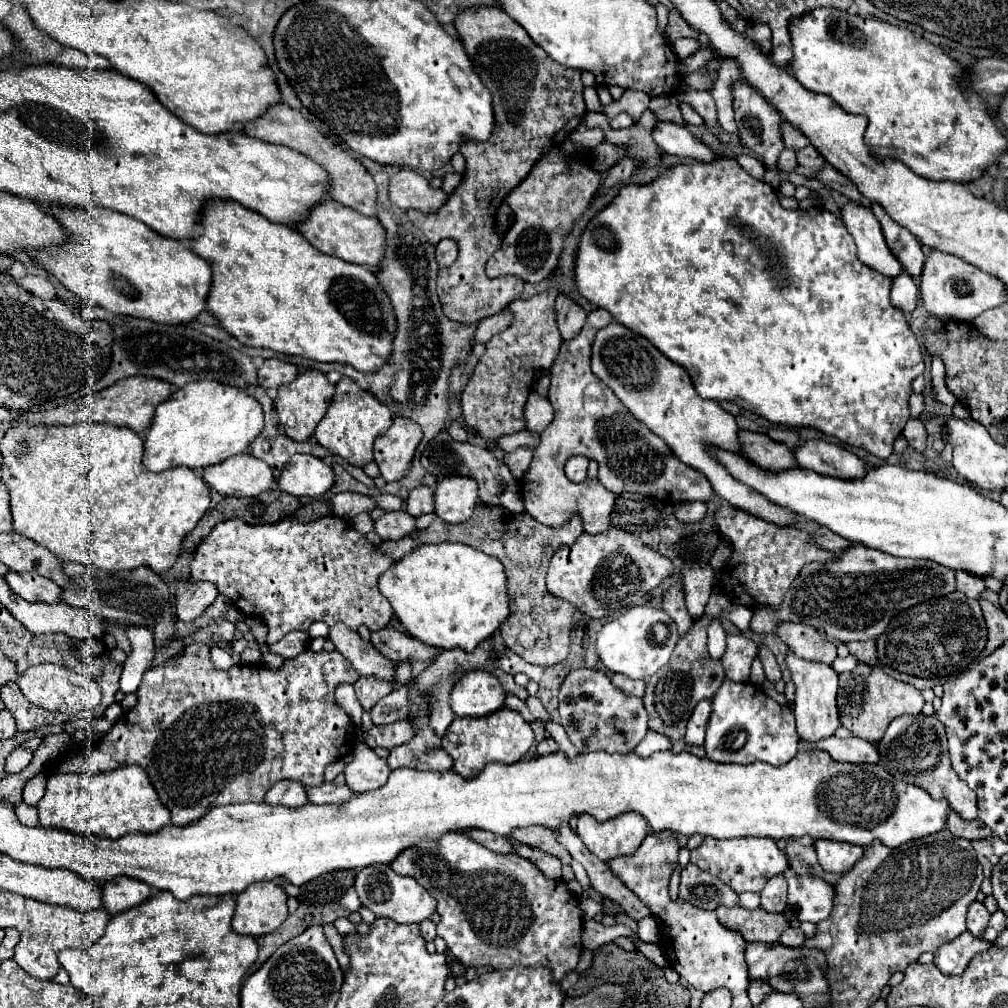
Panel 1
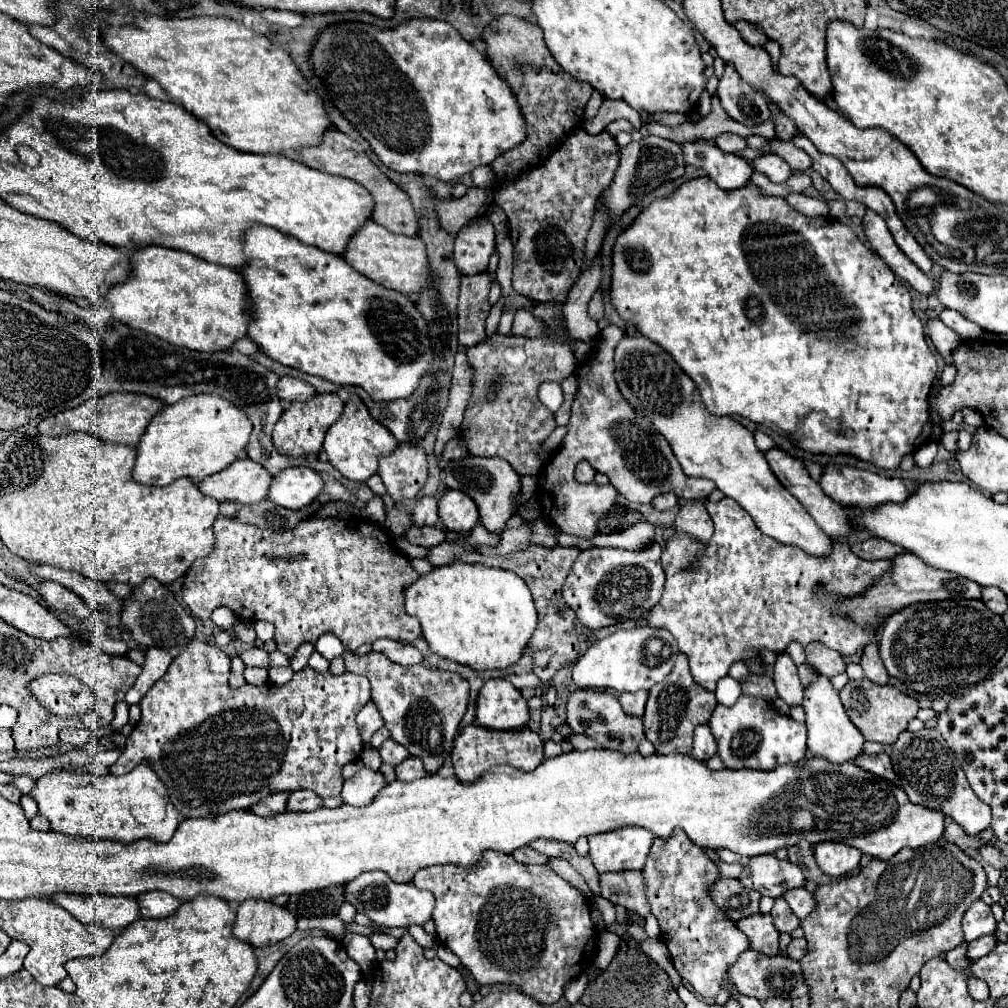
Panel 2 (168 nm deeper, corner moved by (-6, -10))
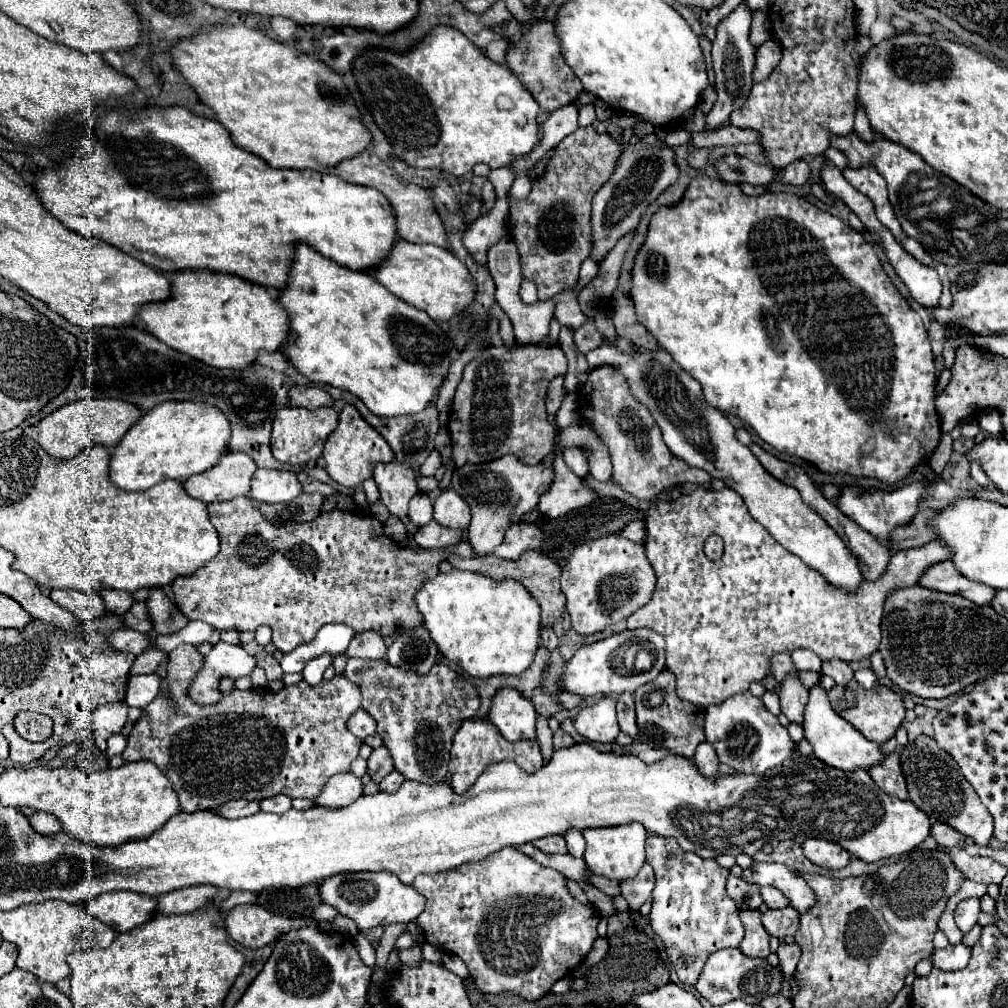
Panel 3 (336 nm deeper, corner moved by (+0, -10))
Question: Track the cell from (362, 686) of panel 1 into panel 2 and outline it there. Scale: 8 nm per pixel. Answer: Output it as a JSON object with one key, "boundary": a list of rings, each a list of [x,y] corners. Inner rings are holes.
{"boundary":[[[369,700],[363,706],[363,710],[357,714],[357,726],[359,726],[359,732],[361,732],[363,742],[369,742],[371,740],[371,734],[383,726],[383,716],[381,716],[381,712],[375,706],[373,700]]]}

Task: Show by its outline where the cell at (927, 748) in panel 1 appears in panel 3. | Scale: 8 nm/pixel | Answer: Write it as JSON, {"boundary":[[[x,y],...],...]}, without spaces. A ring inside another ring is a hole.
{"boundary":[[[919,736],[913,744],[907,744],[901,752],[901,766],[905,770],[911,802],[917,804],[931,818],[931,822],[945,822],[957,832],[973,838],[979,846],[989,844],[993,836],[993,816],[973,786],[965,780],[957,762],[941,750],[933,738]]]}

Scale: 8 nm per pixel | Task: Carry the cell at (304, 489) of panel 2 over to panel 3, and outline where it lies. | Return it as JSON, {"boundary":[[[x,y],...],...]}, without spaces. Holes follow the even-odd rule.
{"boundary":[[[257,468],[251,478],[251,498],[257,502],[291,502],[297,494],[301,494],[301,484],[289,470]]]}

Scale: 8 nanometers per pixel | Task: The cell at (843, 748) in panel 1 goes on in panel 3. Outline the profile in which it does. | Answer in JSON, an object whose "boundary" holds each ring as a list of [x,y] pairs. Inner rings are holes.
{"boundary":[[[891,752],[887,754],[885,762],[881,766],[873,766],[869,770],[871,778],[875,780],[875,784],[889,796],[897,796],[901,800],[909,800],[907,794],[907,784],[905,784],[905,776],[901,770],[901,762],[899,762],[899,752]]]}

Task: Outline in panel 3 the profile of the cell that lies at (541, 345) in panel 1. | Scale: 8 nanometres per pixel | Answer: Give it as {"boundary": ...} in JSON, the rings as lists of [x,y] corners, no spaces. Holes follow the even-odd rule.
{"boundary":[[[489,346],[483,348],[463,370],[463,380],[457,386],[453,408],[449,414],[449,438],[453,450],[453,464],[457,468],[465,464],[487,464],[501,456],[513,454],[521,462],[539,464],[553,448],[555,430],[547,422],[545,396],[547,386],[557,374],[565,374],[567,358],[561,348],[549,346]]]}

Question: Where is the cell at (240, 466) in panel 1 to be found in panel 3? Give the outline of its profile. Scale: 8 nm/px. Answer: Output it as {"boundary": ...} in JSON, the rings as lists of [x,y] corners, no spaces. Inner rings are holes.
{"boundary":[[[227,452],[209,470],[187,478],[183,490],[205,504],[249,496],[249,482],[255,470],[257,466],[249,454]]]}

